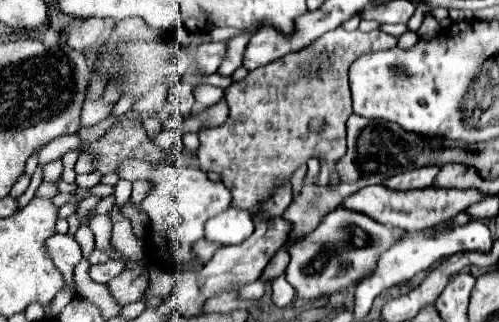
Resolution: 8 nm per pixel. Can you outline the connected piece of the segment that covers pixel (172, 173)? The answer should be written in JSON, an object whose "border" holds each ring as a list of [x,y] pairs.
{"border":[[[182,136],[176,137],[174,143],[178,147],[178,155],[174,164],[160,164],[160,166],[152,166],[150,162],[138,162],[134,158],[122,162],[122,166],[116,170],[120,174],[120,178],[126,178],[130,182],[134,180],[150,180],[154,184],[154,188],[150,190],[150,194],[142,200],[140,208],[148,214],[150,218],[150,234],[148,234],[148,246],[152,246],[152,242],[166,242],[166,246],[170,248],[174,260],[178,262],[176,272],[186,272],[186,270],[200,270],[202,262],[192,264],[192,260],[196,260],[196,254],[192,252],[192,244],[200,238],[204,238],[204,224],[208,218],[216,216],[218,212],[224,212],[230,208],[232,204],[232,194],[224,184],[214,184],[208,180],[208,176],[198,167],[193,167],[192,163],[186,166],[186,160],[197,159],[196,155],[189,157],[183,153]]]}

